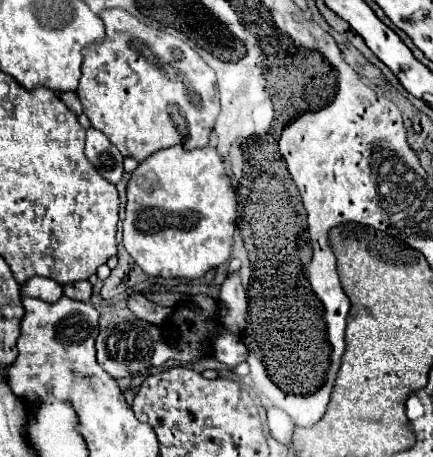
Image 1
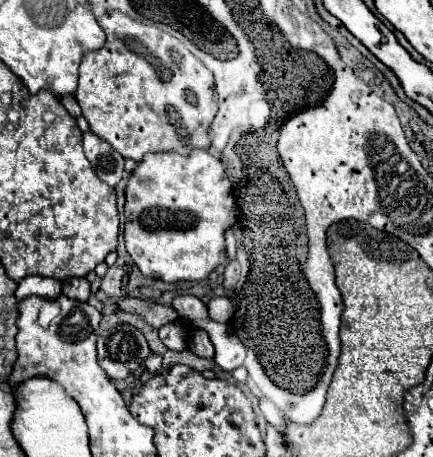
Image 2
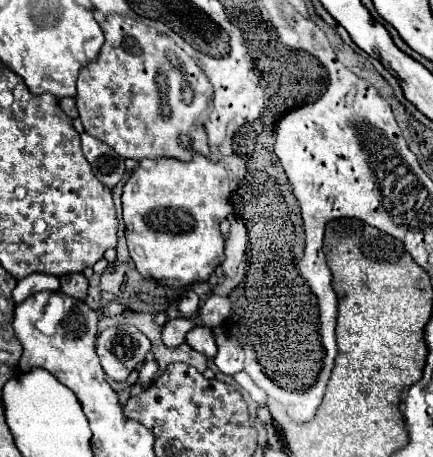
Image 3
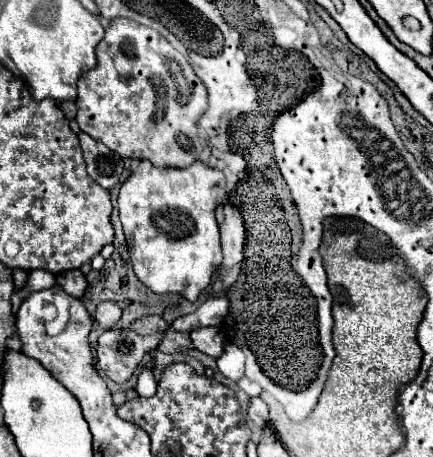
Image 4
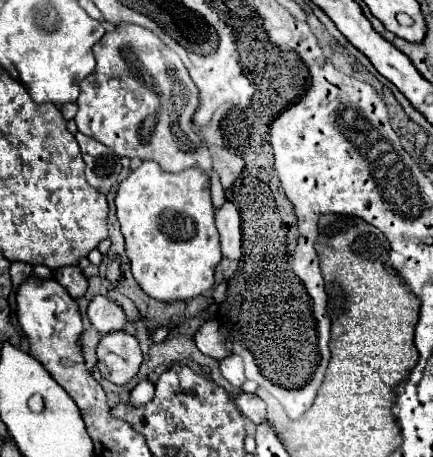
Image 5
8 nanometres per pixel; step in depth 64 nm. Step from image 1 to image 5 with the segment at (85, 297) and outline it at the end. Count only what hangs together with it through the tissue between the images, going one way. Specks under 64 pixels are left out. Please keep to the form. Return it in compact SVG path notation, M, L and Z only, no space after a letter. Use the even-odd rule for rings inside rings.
M66 266L66 268L60 268L60 270L54 270L52 272L52 278L62 284L68 294L72 298L82 298L86 294L86 288L88 288L88 280L84 278L82 270L78 266Z

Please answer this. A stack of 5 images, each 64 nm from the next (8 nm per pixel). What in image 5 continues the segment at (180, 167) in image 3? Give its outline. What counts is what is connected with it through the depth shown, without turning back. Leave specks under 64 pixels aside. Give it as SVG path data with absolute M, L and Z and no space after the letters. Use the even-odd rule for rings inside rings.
M142 162L134 172L130 172L130 176L120 184L118 194L116 194L116 212L118 212L118 220L122 224L122 234L126 238L126 254L130 258L132 264L132 274L136 278L136 282L142 286L142 290L156 298L156 300L164 300L164 302L174 302L174 300L192 300L200 294L204 294L206 290L210 290L214 286L214 270L222 260L222 252L220 252L220 242L218 242L218 230L214 226L214 208L212 208L212 200L210 200L210 176L206 172L202 172L200 168L188 168L182 170L178 174L172 172L164 172L156 162Z

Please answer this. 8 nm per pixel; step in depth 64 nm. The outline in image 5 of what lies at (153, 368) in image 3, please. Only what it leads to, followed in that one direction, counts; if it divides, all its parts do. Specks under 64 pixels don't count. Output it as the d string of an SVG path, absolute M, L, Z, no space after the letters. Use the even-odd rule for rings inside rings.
M142 378L138 386L130 392L130 404L132 406L142 406L154 398L154 382L150 378Z

